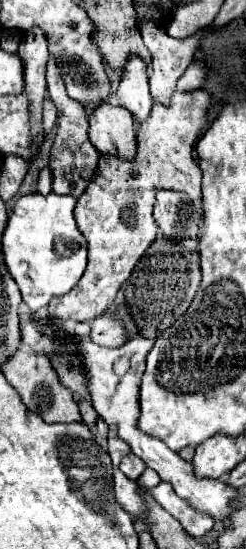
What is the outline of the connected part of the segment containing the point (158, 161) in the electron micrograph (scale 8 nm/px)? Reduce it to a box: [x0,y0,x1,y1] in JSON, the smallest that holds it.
[49,89,211,321]

